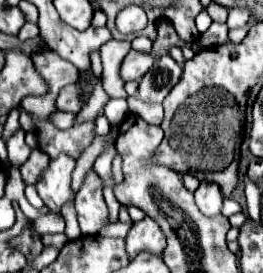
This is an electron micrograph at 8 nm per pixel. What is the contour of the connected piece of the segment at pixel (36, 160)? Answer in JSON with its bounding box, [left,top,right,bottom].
[21,149,49,185]

